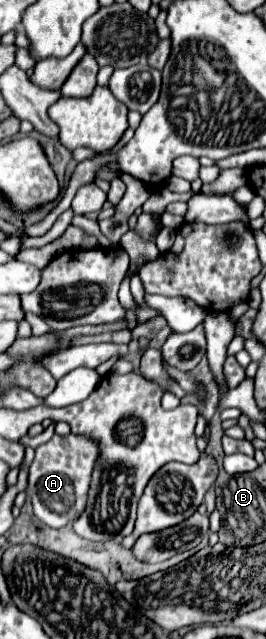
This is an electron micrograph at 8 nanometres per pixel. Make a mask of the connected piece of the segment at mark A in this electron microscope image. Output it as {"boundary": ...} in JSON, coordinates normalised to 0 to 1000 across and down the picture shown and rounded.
{"boundary":[[[195,682],[135,701],[135,717],[113,729],[98,773],[120,782],[128,804],[195,826],[263,823],[323,795],[338,745],[368,717],[368,695],[323,682]]]}

